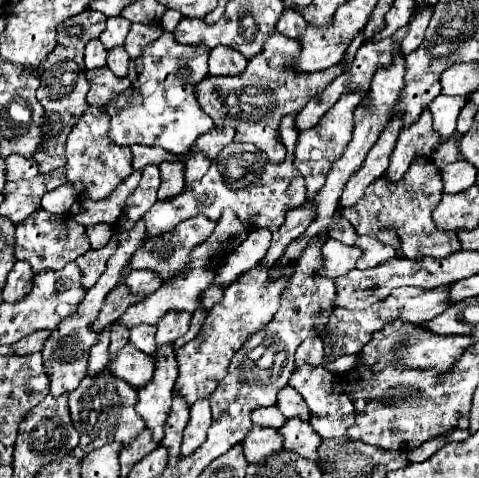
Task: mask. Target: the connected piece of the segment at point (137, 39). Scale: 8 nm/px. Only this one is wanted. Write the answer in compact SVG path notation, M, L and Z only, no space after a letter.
M132 24L126 42L124 42L124 50L130 54L132 60L138 60L142 56L144 46L148 46L150 42L154 42L158 36L162 34L162 26L154 26L154 24Z

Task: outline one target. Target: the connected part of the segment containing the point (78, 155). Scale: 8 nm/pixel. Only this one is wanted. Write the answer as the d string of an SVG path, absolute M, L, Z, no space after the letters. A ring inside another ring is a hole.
M90 108L86 110L86 114L82 114L82 120L76 122L74 130L70 132L70 138L66 140L66 158L68 158L66 178L80 198L102 200L110 196L110 192L134 172L132 150L116 146L108 138L108 130L110 130L110 116L106 114L106 110Z

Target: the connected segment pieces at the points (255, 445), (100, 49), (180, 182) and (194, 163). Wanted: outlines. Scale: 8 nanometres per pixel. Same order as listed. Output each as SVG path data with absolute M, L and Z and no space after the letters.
M254 424L248 436L244 438L242 446L248 462L262 462L270 458L270 454L276 454L278 450L282 450L282 436L278 434L278 430L262 428Z
M90 40L90 44L86 46L86 52L84 52L84 62L86 62L86 68L92 70L92 68L102 68L106 66L106 58L108 58L108 52L106 48L102 46L100 40Z
M162 162L158 166L160 170L160 188L158 188L158 200L166 200L166 198L174 198L176 194L180 194L186 186L184 182L184 164L182 162Z
M192 152L190 158L186 160L186 182L194 182L198 178L202 178L206 174L206 170L210 168L210 160L204 158L200 152Z

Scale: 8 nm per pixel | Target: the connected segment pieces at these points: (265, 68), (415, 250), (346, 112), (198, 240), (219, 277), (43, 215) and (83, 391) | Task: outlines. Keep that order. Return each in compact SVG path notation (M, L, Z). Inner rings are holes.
M274 32L260 54L248 60L248 68L240 76L206 76L196 86L196 96L202 110L214 120L218 128L230 126L236 130L234 142L250 142L268 154L268 160L280 164L286 158L286 146L280 142L278 126L288 114L298 114L308 100L320 94L336 76L350 68L350 62L336 64L318 72L294 72L292 60L300 54L300 42Z
M414 158L410 170L400 182L388 182L384 178L374 180L366 188L366 194L358 200L356 206L342 210L342 216L350 220L358 234L374 236L380 228L394 228L400 238L400 256L408 260L418 258L446 258L458 252L462 246L456 234L446 234L438 230L432 222L432 212L442 198L442 176L436 164L430 158Z
M350 92L350 94L342 94L342 98L320 118L316 128L304 130L300 132L298 138L298 146L296 146L296 156L294 156L294 166L300 170L300 174L306 180L306 190L308 190L308 198L312 200L318 190L324 186L326 182L326 174L332 168L332 162L338 160L342 156L342 152L346 150L346 144L352 138L352 128L354 128L354 110L360 104L362 94L360 92Z
M194 216L194 218L188 218L184 222L180 222L174 230L166 232L166 234L160 234L160 236L152 236L144 242L142 248L138 248L134 252L134 256L130 258L130 268L134 270L152 270L156 274L160 274L160 278L172 278L174 274L178 272L184 272L186 266L190 264L190 254L192 250L202 244L214 230L216 222L204 218L204 216Z
M254 228L248 234L248 238L224 258L224 264L218 266L214 282L220 286L226 286L234 282L244 270L250 270L252 266L256 266L266 256L270 238L272 234L266 228Z
M38 210L30 218L26 218L22 226L16 226L16 246L14 246L16 260L28 262L34 272L62 270L68 262L76 260L86 250L90 250L86 228L74 222L74 218L70 218L68 214L56 216L56 214L48 214L46 210Z
M108 368L96 376L86 376L80 382L80 386L68 394L72 422L74 422L74 428L80 432L78 446L86 454L112 442L128 446L146 428L142 418L134 410L136 402L138 402L136 388L126 384L124 380L118 380L114 374L110 374Z

